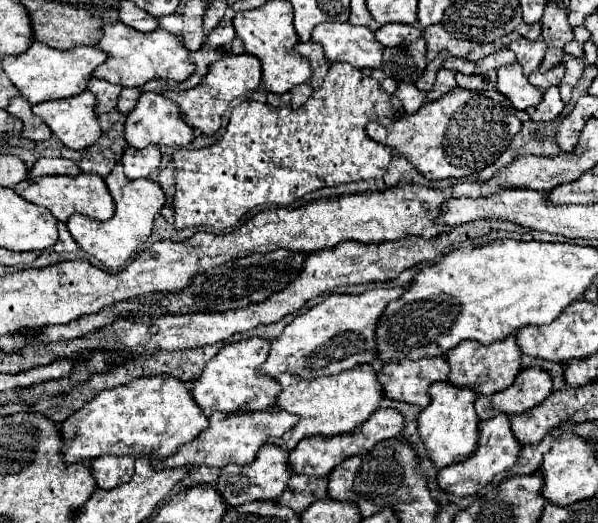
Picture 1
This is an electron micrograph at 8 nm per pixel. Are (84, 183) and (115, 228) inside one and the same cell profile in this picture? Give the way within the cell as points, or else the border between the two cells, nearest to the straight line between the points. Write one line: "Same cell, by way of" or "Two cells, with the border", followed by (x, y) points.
Two cells, with the border (66, 223), (75, 214), (88, 216), (90, 219), (100, 221), (107, 221), (113, 218), (116, 206), (107, 188), (105, 179)

